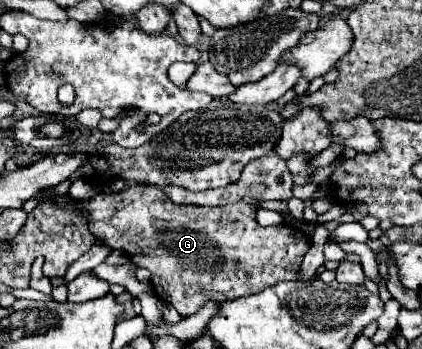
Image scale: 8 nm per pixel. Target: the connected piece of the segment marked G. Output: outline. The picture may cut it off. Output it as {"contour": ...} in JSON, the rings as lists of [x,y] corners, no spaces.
{"contour":[[[134,184],[120,194],[100,194],[92,200],[78,202],[78,206],[90,216],[90,232],[102,240],[112,250],[122,250],[130,260],[152,272],[152,286],[158,298],[166,304],[172,304],[180,316],[194,314],[206,302],[224,302],[240,296],[262,292],[268,286],[274,286],[282,280],[300,280],[300,264],[304,254],[310,248],[310,236],[304,236],[300,230],[288,224],[262,228],[254,220],[254,206],[246,202],[226,204],[218,208],[204,206],[178,206],[166,198],[164,190],[158,186]]]}

